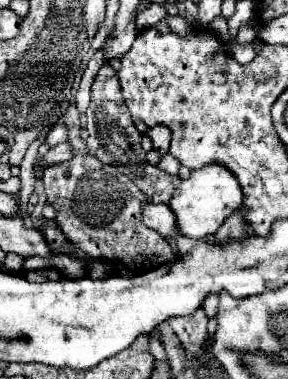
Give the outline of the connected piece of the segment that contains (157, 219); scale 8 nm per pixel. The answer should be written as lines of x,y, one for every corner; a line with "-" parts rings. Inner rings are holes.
147,203
143,207
143,217
141,221
155,229
157,233
161,233
163,237
175,237
175,215
171,213
171,209
167,205
153,205

